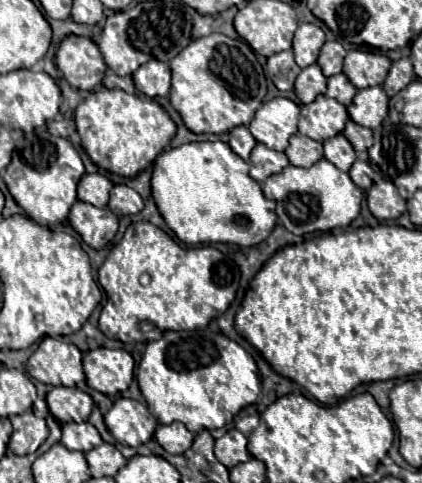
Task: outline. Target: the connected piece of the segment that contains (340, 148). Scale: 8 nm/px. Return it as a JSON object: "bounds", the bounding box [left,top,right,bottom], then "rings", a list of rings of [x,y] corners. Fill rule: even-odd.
{"bounds":[323,135,355,171],"rings":[[[335,135],[323,143],[325,147],[325,159],[331,161],[337,169],[349,171],[351,165],[355,163],[355,149],[343,135]]]}

